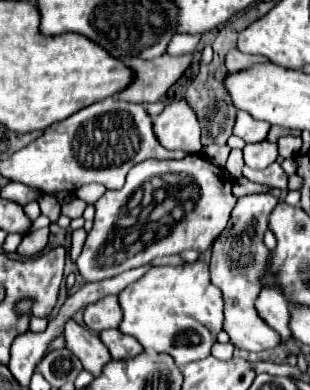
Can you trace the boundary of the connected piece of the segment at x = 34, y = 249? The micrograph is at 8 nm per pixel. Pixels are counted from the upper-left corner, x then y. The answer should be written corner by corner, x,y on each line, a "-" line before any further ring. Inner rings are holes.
29,233
23,237
21,245
17,247
17,253
21,257
33,257
47,247
47,241
49,241
49,233

